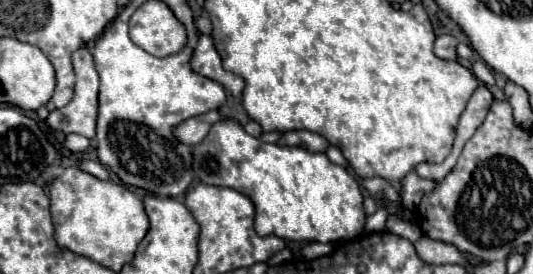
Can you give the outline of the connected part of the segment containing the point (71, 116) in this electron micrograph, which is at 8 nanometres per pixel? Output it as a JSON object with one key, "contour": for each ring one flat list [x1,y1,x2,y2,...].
{"contour":[[81,47,77,49,73,55,73,71,75,71,75,93,73,93,73,99,57,109,57,111,51,111,49,117,47,117,47,125,55,131,61,131,65,135,69,133,77,133,77,135,83,135,83,137,89,137,93,139,95,137,95,119,97,119,97,95,99,95,99,75,93,67,93,57,89,53,87,47]]}

